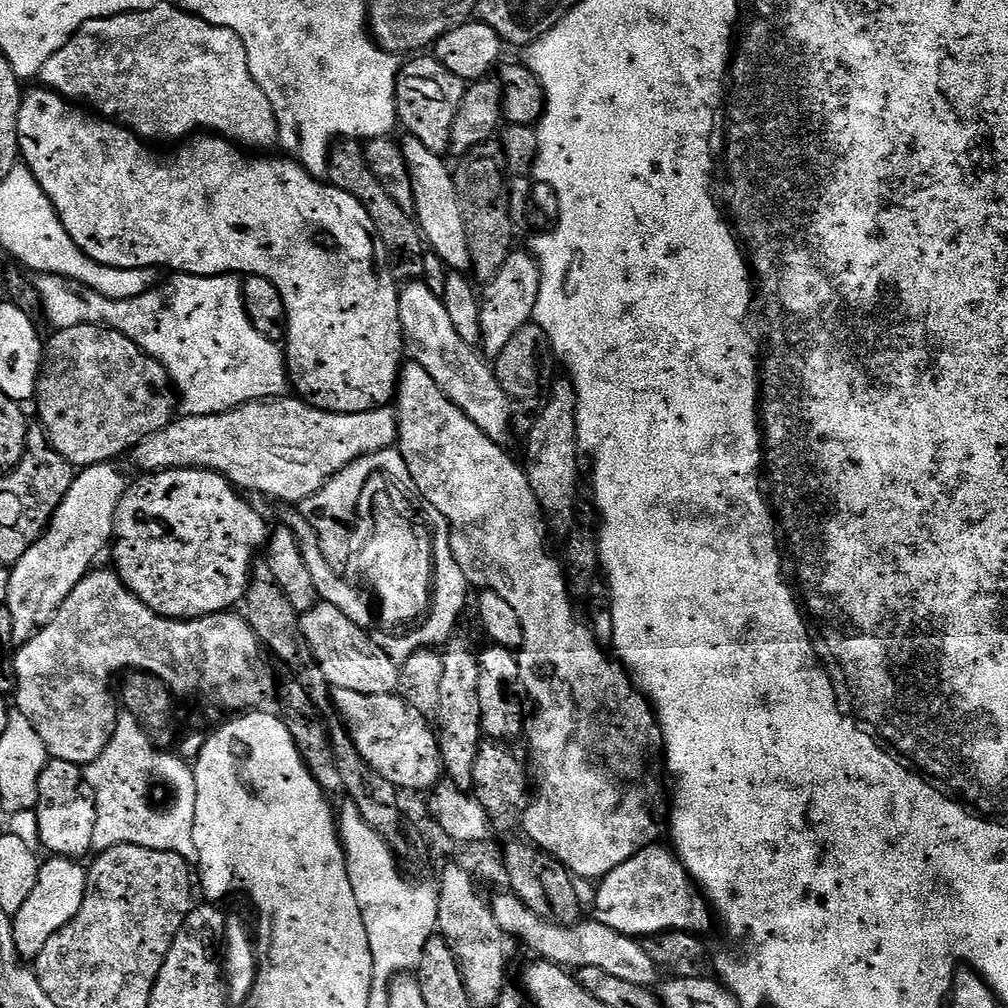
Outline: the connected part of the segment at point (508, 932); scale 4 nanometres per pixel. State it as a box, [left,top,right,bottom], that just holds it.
[490,891,662,986]

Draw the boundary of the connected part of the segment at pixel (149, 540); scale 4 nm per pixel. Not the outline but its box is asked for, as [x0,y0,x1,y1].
[114,468,270,620]

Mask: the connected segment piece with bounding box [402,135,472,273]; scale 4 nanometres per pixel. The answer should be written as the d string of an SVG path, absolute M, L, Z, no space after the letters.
M405 135L403 139L404 157L410 170L410 186L414 186L414 219L420 225L427 247L438 254L448 270L467 273L472 266L468 231L464 225L453 169L444 165L445 157L441 153L430 150L430 146L418 142L418 138Z

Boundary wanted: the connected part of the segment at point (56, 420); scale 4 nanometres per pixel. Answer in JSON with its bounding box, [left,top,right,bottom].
[34,324,178,470]

